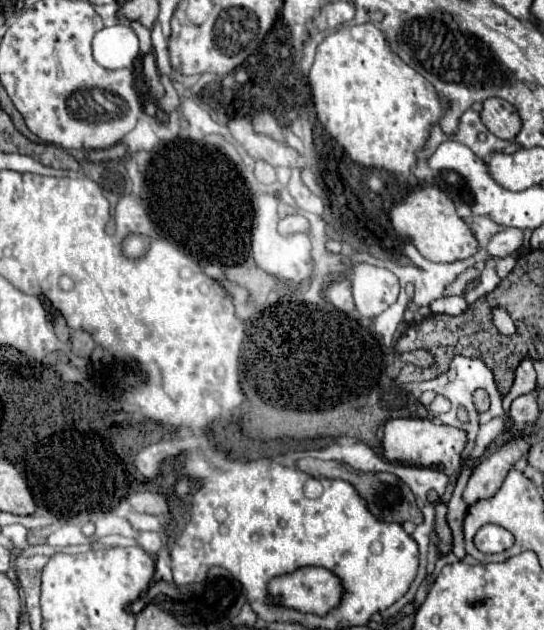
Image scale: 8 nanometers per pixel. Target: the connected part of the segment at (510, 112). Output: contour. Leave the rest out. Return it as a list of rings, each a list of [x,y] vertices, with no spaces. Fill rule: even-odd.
[[[488,98],[480,116],[486,128],[502,140],[514,140],[514,136],[522,128],[518,110],[510,102],[504,102],[500,98]]]

